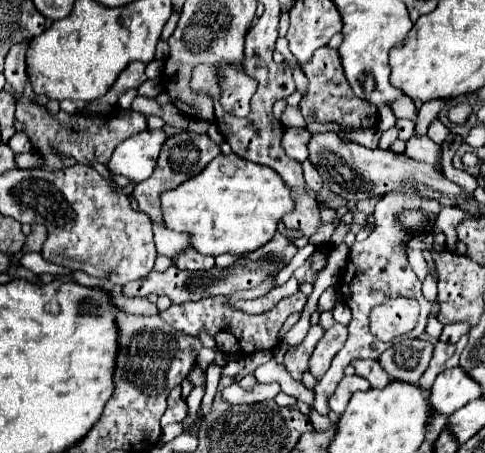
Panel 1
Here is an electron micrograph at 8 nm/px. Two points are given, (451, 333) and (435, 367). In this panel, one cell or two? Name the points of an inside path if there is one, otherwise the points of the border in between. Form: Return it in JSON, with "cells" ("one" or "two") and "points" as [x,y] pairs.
{"cells":"two","points":[[439,340],[443,341],[444,343],[453,344],[457,343],[457,341],[459,341],[459,339],[461,339],[463,335],[468,335]]}

